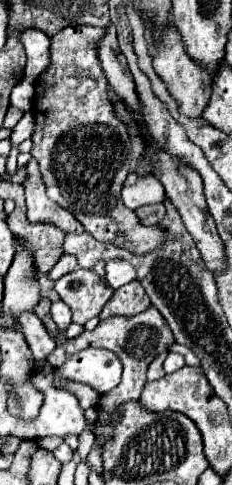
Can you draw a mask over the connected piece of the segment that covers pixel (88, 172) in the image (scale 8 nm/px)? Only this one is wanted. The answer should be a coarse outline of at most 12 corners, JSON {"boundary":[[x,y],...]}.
{"boundary":[[64,27],[34,81],[46,193],[102,243],[166,233],[120,201],[132,167],[98,63],[104,31]]}

